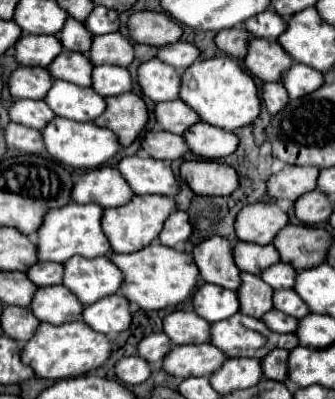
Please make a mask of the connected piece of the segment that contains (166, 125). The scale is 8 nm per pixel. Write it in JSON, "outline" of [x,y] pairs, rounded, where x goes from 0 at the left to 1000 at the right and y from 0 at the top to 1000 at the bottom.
{"outline":[[[522,248],[504,258],[469,258],[463,298],[493,328],[540,338],[552,323],[564,323],[576,308],[594,303],[594,288],[540,248]]]}

